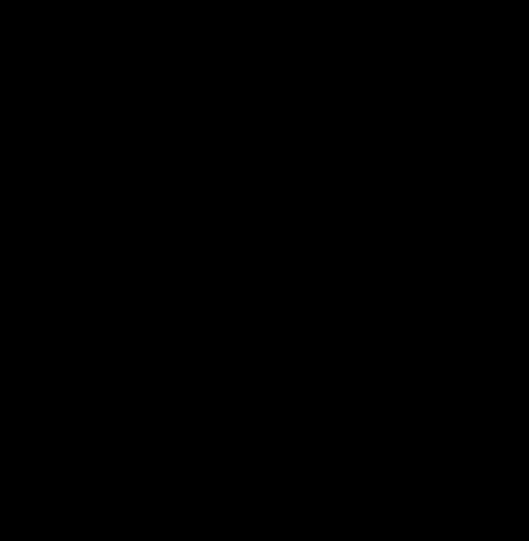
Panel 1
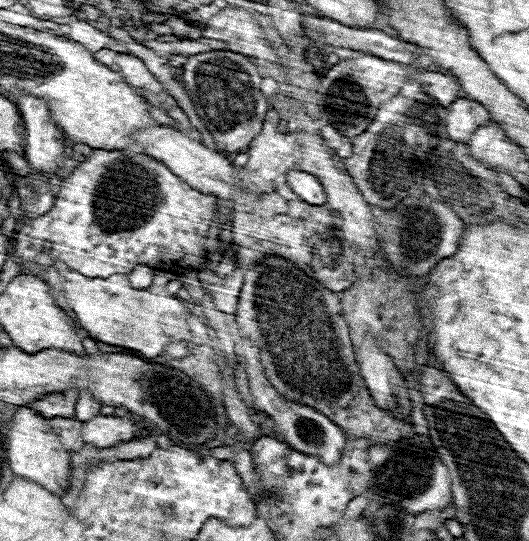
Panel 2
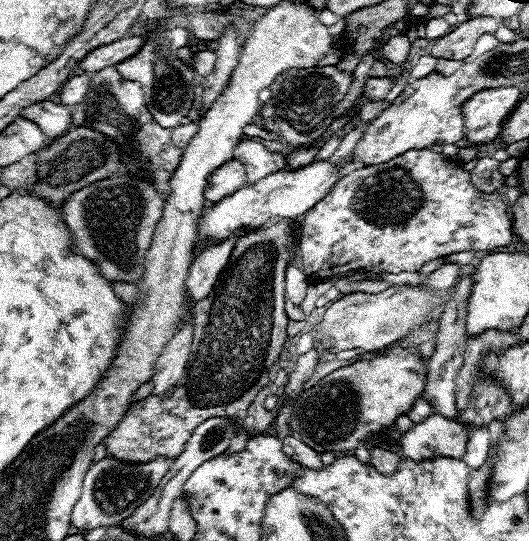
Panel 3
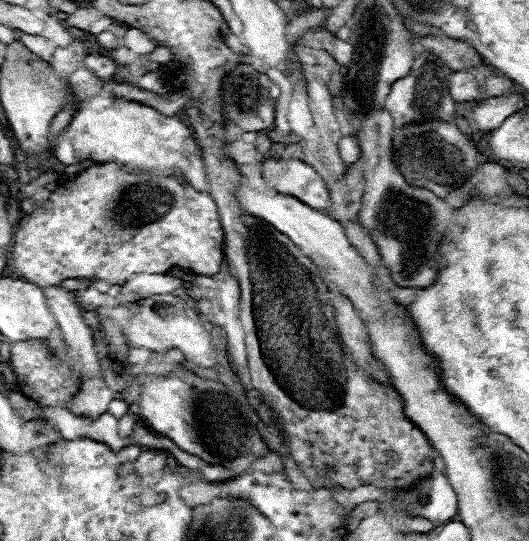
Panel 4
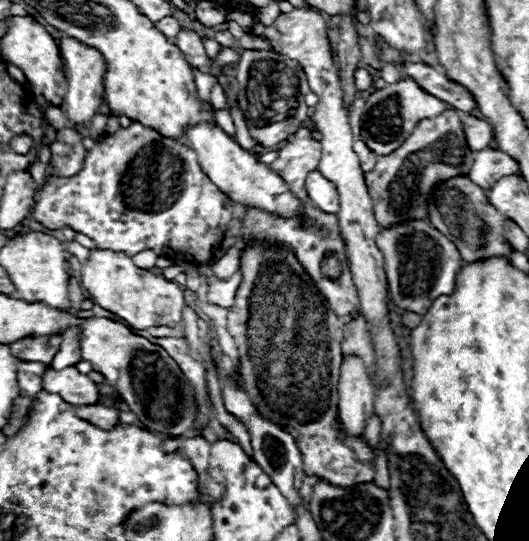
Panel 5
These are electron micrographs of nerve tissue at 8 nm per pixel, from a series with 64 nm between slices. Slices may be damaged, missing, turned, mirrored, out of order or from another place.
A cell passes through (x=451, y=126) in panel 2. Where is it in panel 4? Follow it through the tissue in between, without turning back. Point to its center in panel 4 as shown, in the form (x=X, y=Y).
(x=488, y=118)

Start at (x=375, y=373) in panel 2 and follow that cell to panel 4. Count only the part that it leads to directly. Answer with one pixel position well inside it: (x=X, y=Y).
(x=351, y=328)

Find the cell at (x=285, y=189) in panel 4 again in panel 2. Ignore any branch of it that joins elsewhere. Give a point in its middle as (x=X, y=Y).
(x=309, y=187)

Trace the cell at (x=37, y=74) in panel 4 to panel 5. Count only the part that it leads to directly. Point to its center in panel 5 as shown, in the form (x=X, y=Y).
(x=84, y=89)

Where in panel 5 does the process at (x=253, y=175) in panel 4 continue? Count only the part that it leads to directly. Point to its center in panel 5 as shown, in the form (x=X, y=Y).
(x=241, y=131)

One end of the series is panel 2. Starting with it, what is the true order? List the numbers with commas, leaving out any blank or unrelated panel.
2, 5, 3, 4

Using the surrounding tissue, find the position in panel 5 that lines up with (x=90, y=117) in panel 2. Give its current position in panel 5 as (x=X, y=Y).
(x=135, y=83)

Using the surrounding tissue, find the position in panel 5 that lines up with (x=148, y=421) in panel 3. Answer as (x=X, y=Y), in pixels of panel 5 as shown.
(x=348, y=450)

